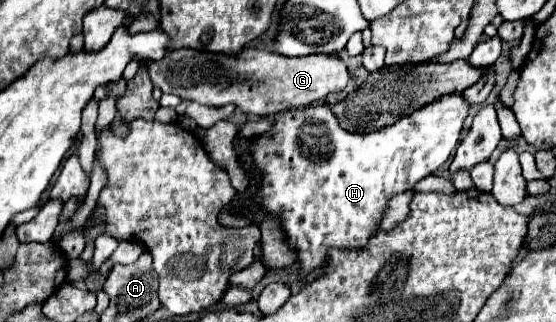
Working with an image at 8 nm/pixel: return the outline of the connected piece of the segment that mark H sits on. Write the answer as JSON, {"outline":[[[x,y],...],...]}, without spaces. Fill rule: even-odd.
{"outline":[[[463,92],[445,94],[413,114],[397,120],[393,126],[369,134],[351,134],[341,130],[341,126],[337,126],[337,118],[333,118],[331,106],[275,114],[275,126],[267,134],[259,136],[253,146],[253,160],[263,170],[265,178],[255,204],[247,204],[243,212],[265,210],[269,214],[277,214],[283,222],[287,242],[299,252],[303,272],[309,274],[313,270],[323,270],[329,248],[365,246],[367,240],[377,232],[379,220],[387,208],[387,200],[393,194],[411,190],[419,180],[433,174],[433,170],[447,162],[451,150],[457,146],[467,114],[469,102],[465,100]]]}

